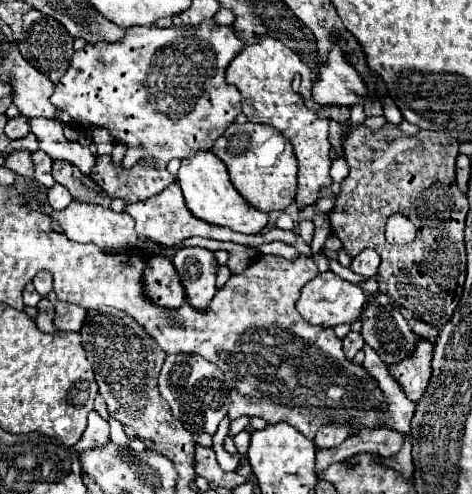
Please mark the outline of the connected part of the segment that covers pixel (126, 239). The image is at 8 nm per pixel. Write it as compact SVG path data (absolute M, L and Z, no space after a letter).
M73 199L63 211L53 211L51 219L61 225L63 233L71 241L77 241L77 243L89 243L91 241L97 247L101 247L101 251L107 251L107 253L117 253L117 251L131 249L139 241L139 237L133 229L133 219L125 211L115 213L115 211L105 209L101 205L95 205L95 203L85 203L85 201Z

